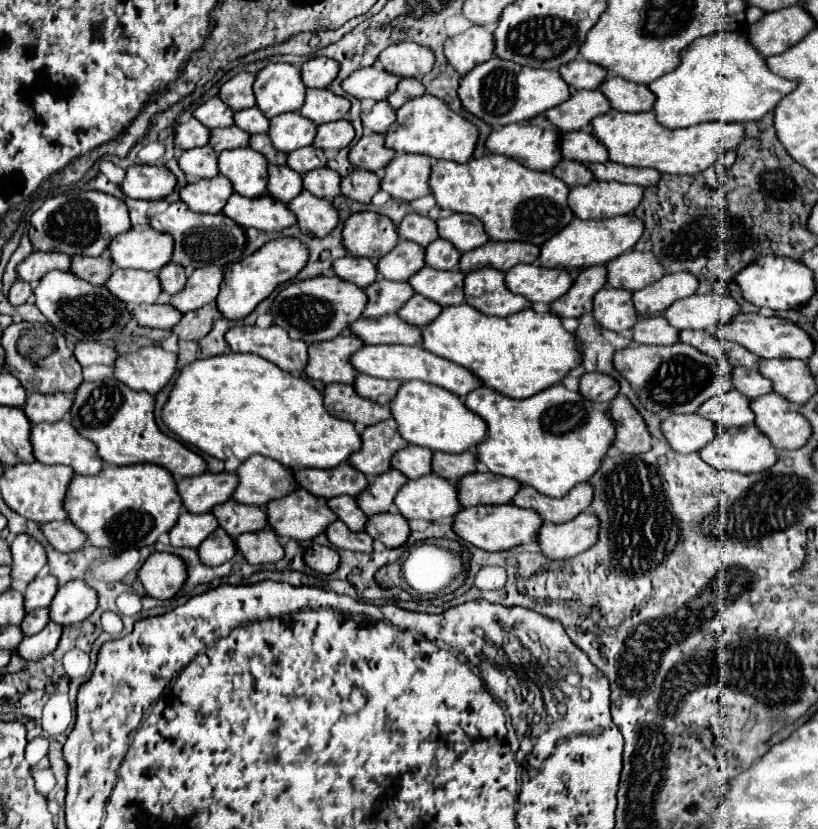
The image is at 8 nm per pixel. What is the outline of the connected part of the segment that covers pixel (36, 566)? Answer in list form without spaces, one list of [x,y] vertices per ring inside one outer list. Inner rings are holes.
[[[18,534],[10,542],[10,554],[12,554],[12,580],[32,582],[38,574],[38,570],[46,564],[46,550],[44,546],[34,540],[28,534]]]

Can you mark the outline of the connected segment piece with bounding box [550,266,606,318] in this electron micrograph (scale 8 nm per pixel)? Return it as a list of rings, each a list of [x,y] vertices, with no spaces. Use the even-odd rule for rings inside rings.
[[[590,266],[582,270],[570,290],[556,302],[550,304],[550,312],[558,314],[560,318],[578,318],[592,310],[592,300],[598,290],[606,286],[606,268],[604,266]]]

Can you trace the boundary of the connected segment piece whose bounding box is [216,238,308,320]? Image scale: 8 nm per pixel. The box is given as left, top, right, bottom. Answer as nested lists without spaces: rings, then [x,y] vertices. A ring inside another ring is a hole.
[[[276,238],[266,242],[254,254],[234,262],[224,272],[224,282],[220,284],[220,292],[216,296],[218,312],[228,320],[242,320],[248,316],[264,298],[272,294],[280,284],[290,282],[308,262],[306,246],[296,238]]]

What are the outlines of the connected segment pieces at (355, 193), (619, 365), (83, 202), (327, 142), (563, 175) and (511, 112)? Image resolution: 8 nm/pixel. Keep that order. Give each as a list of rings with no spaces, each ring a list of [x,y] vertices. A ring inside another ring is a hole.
[[[354,170],[340,182],[340,192],[356,202],[370,204],[372,196],[380,190],[380,178],[368,170]]]
[[[676,342],[674,346],[634,344],[630,348],[618,350],[612,360],[614,360],[614,368],[636,390],[640,404],[646,410],[658,414],[660,418],[668,414],[692,414],[708,398],[732,390],[732,380],[730,380],[732,368],[728,366],[726,360],[722,358],[712,360],[710,356],[682,342]]]
[[[68,190],[48,198],[30,218],[28,238],[34,250],[62,252],[68,256],[100,256],[108,242],[130,228],[128,208],[124,200],[96,190]]]
[[[338,120],[338,122],[328,122],[318,128],[316,138],[312,146],[324,152],[336,152],[346,148],[354,138],[354,128],[348,120]]]
[[[560,160],[556,164],[556,168],[552,168],[552,174],[556,178],[564,180],[570,188],[578,186],[578,184],[588,184],[590,180],[594,180],[592,172],[584,164],[574,162],[574,160]]]
[[[496,56],[484,64],[478,64],[470,74],[462,76],[458,86],[458,98],[462,102],[462,108],[478,120],[490,124],[492,128],[536,118],[544,114],[548,108],[564,102],[568,96],[568,84],[560,78],[558,72],[534,70],[528,66],[516,68],[514,62]]]

